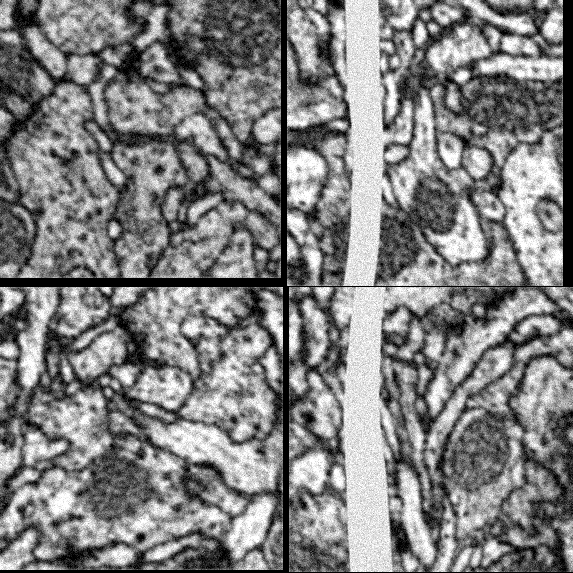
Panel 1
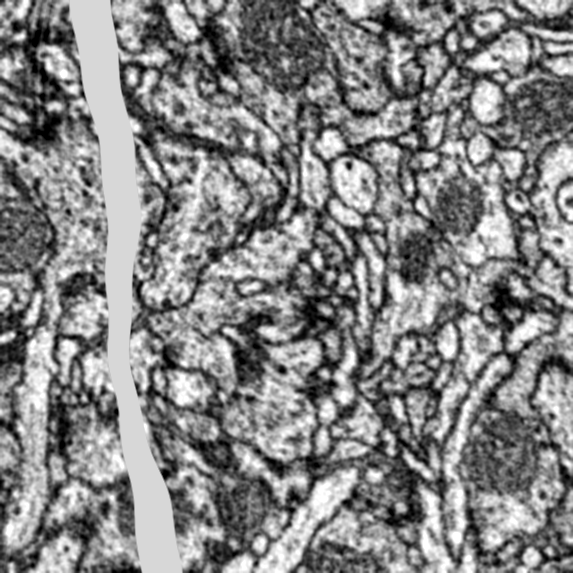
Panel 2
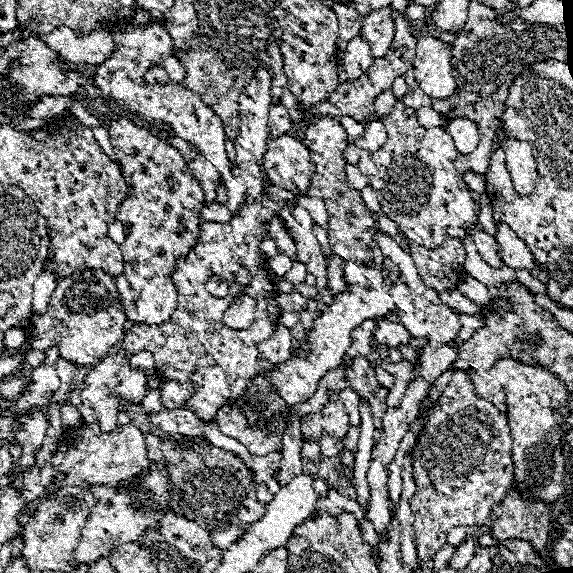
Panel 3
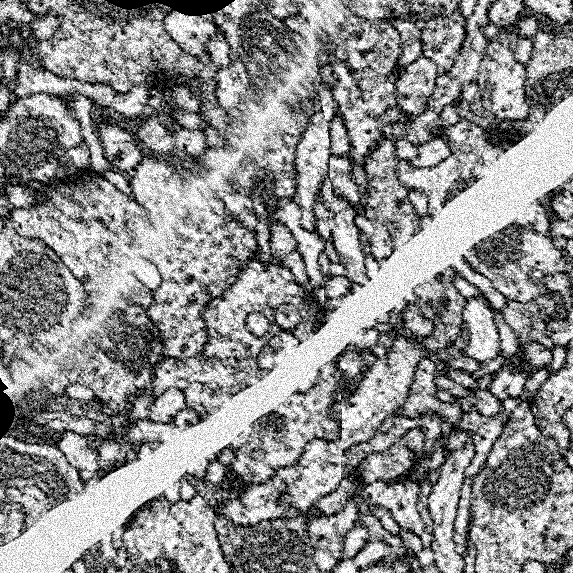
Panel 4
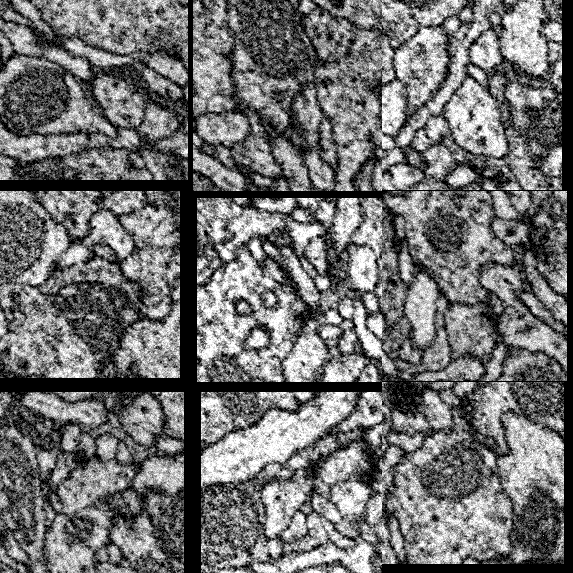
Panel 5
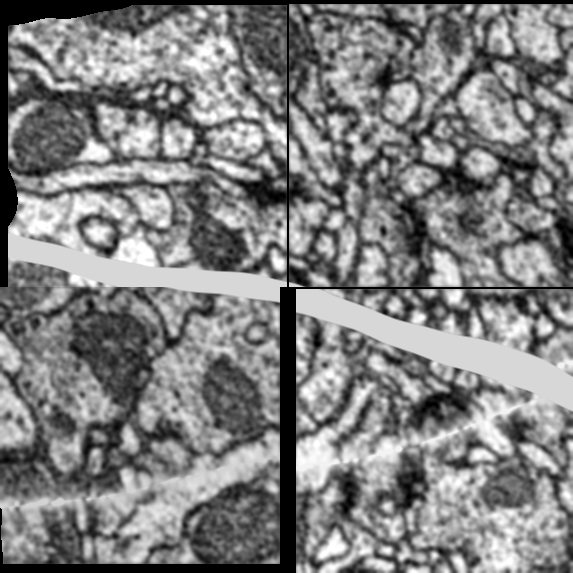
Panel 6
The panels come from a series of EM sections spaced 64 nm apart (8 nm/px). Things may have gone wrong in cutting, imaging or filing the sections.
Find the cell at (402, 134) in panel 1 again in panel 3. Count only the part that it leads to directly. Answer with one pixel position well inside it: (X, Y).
(385, 102)

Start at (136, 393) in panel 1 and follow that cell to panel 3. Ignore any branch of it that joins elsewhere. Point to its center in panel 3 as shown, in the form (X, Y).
(175, 395)

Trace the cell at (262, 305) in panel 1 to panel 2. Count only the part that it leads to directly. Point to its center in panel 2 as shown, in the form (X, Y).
(332, 340)

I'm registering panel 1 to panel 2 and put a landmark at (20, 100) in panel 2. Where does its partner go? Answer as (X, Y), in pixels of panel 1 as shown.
(0, 86)

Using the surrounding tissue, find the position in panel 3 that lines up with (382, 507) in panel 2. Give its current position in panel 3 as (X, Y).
(350, 509)

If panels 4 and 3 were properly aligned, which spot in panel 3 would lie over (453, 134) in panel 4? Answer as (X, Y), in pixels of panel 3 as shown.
(393, 116)

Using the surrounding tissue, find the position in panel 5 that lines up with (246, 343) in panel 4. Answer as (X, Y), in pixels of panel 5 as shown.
(229, 326)

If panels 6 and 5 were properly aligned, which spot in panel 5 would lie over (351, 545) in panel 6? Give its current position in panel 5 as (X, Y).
(312, 535)

